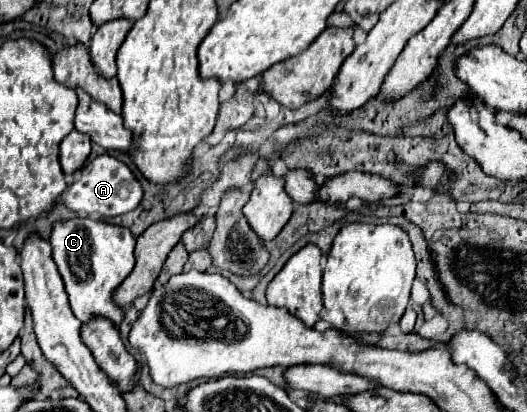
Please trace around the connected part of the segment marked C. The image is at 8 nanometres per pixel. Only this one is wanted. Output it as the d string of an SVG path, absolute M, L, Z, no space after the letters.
M74 218L54 224L50 244L52 258L64 280L74 316L84 324L96 316L102 316L112 320L112 324L118 328L124 320L124 312L112 300L112 294L134 268L136 238L128 232L128 228L90 218Z

